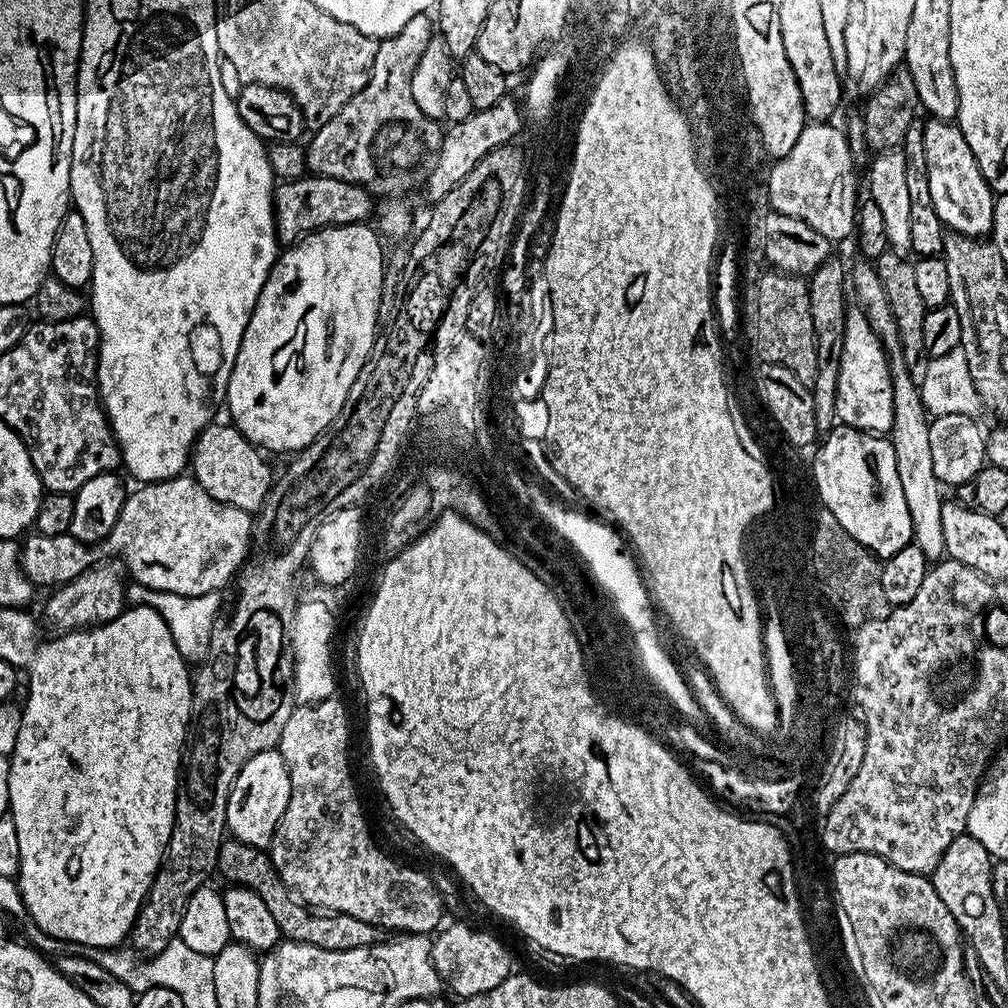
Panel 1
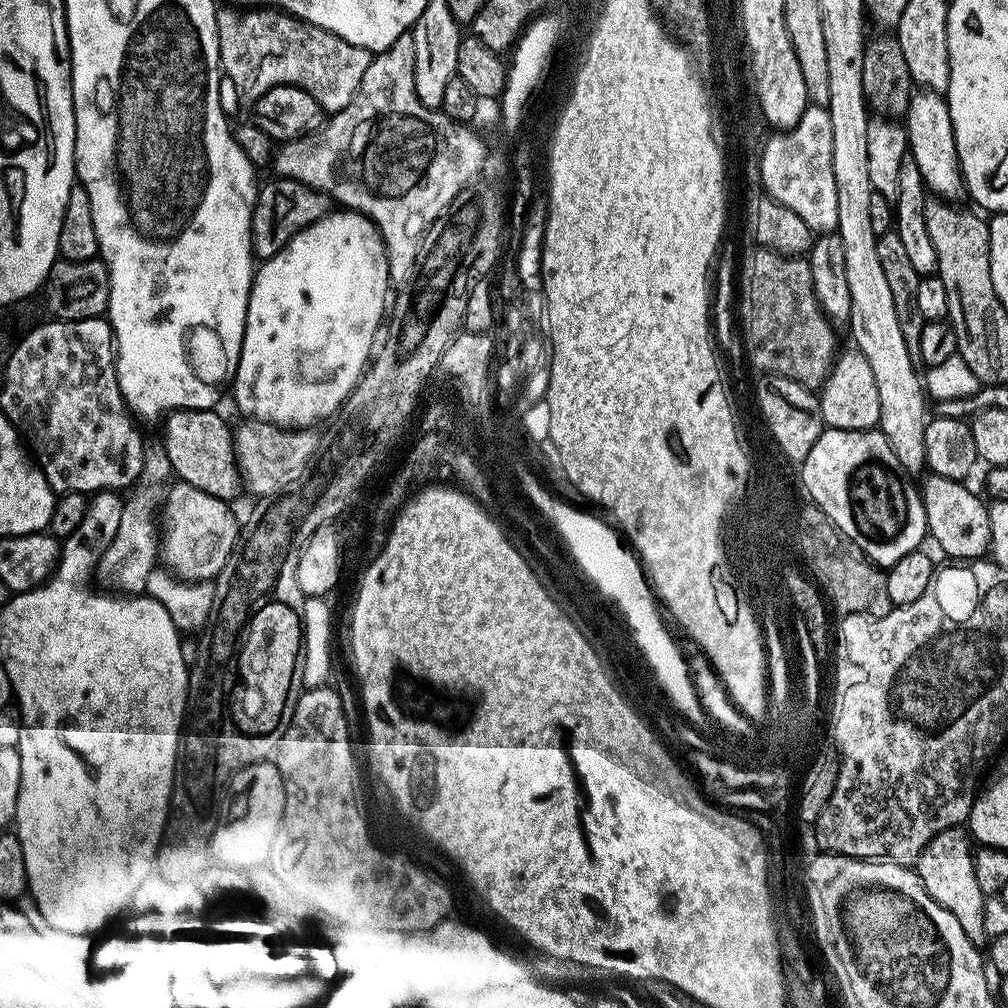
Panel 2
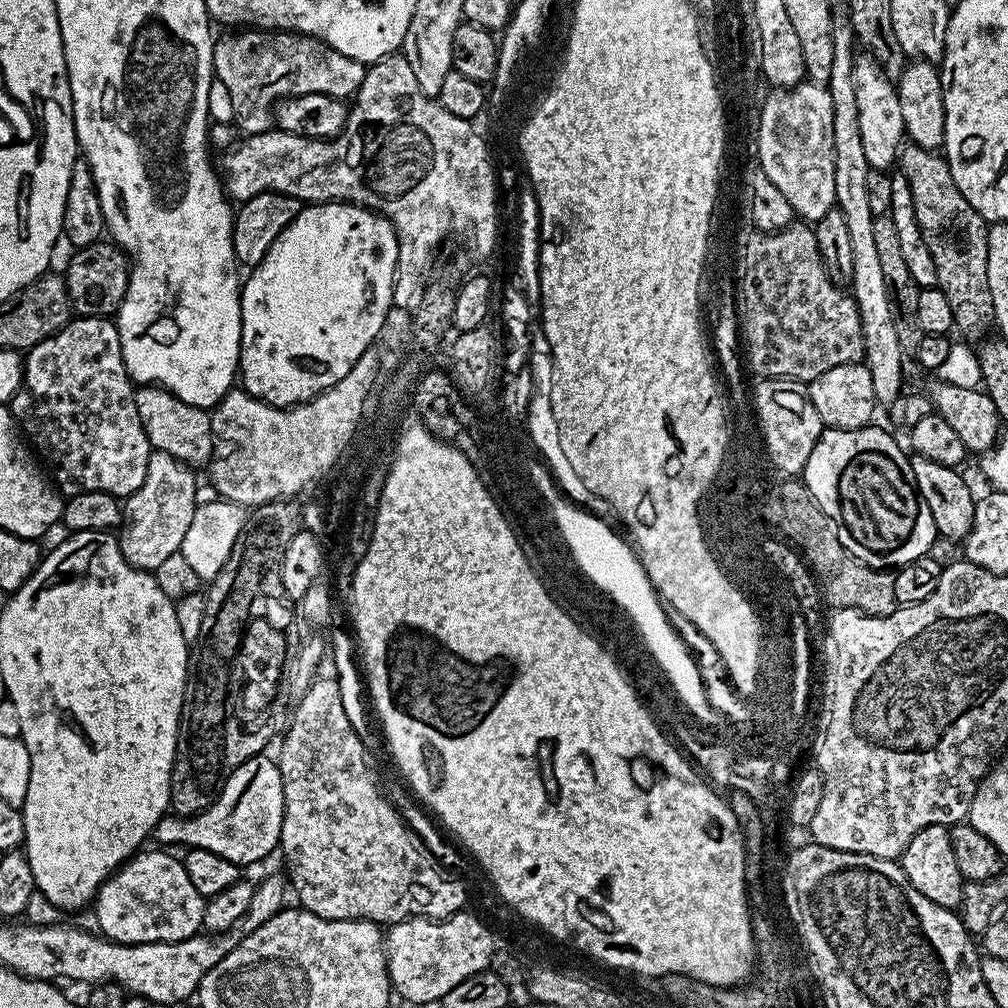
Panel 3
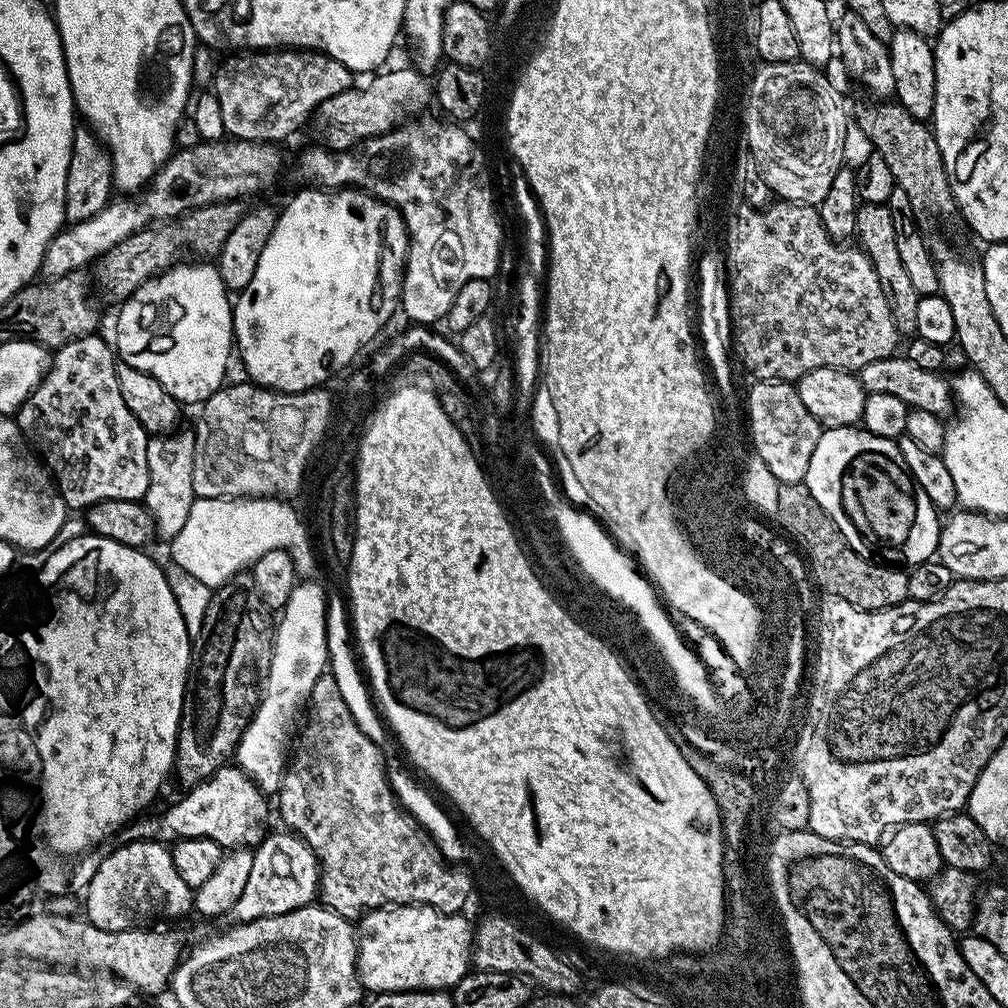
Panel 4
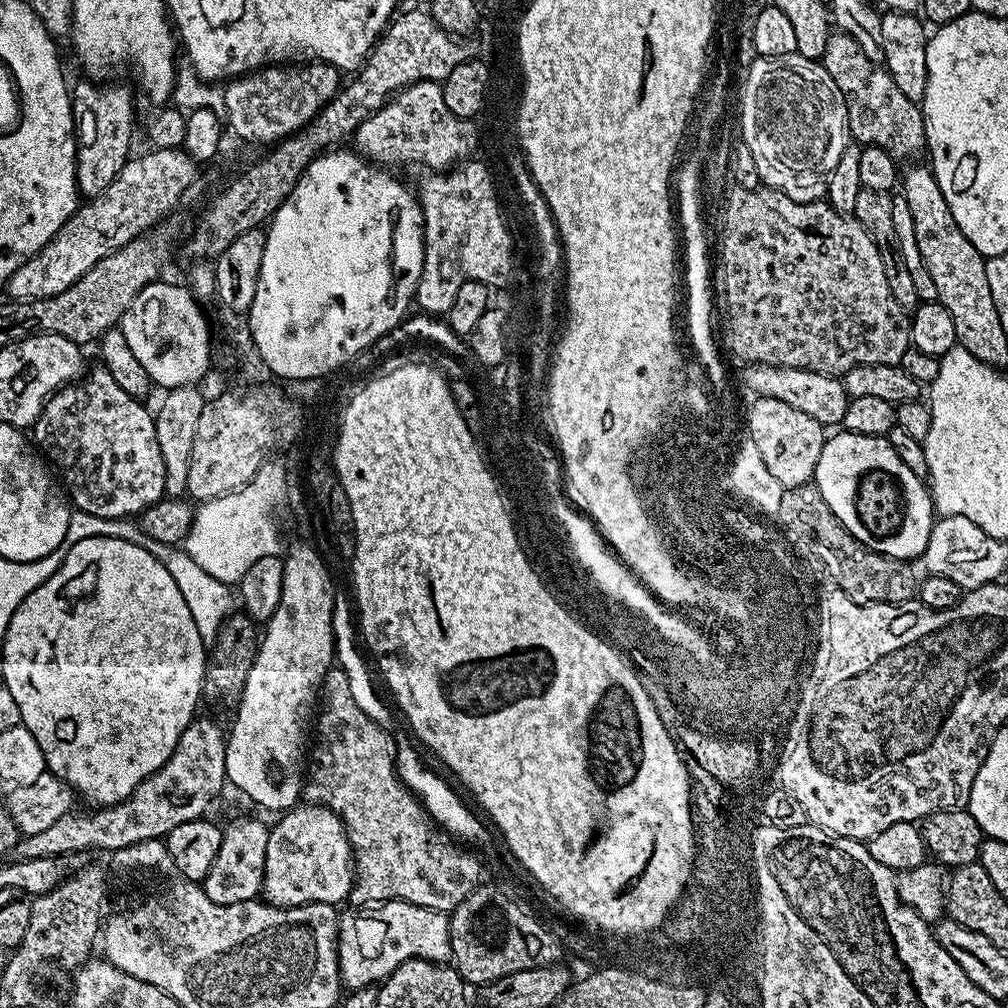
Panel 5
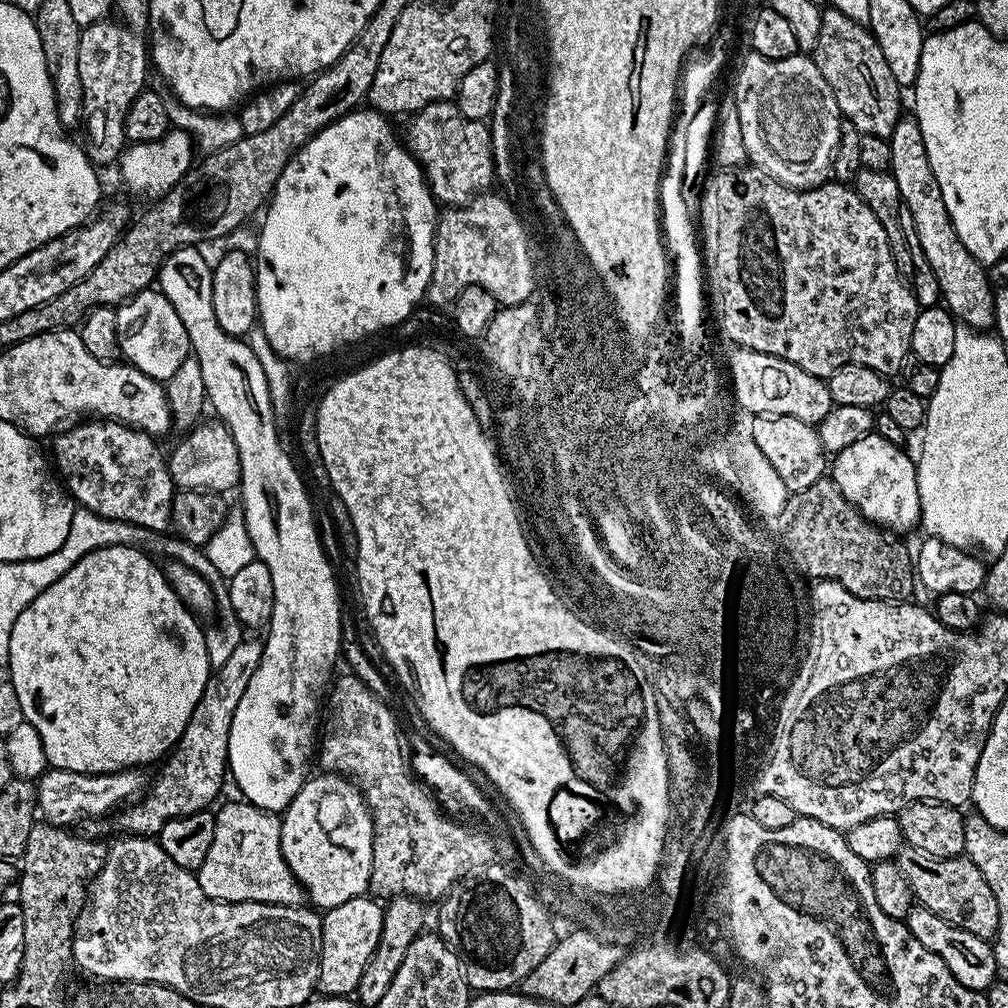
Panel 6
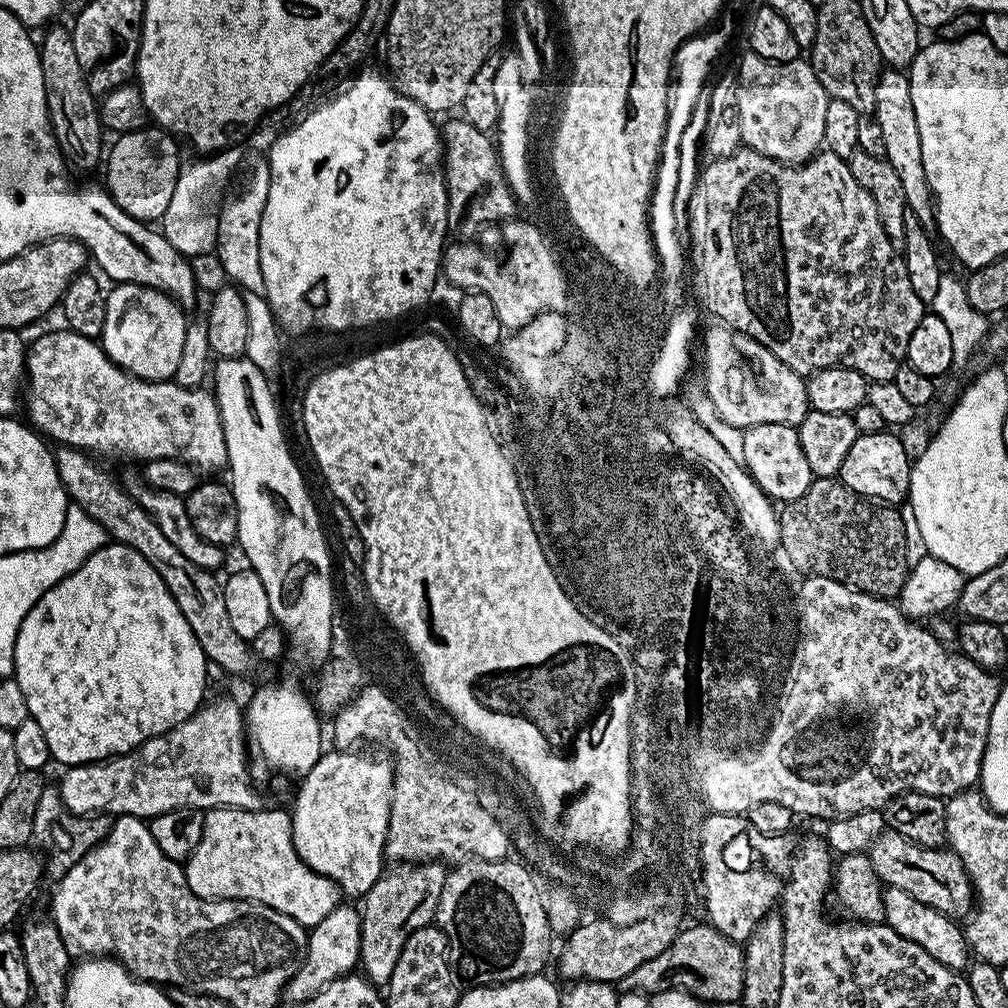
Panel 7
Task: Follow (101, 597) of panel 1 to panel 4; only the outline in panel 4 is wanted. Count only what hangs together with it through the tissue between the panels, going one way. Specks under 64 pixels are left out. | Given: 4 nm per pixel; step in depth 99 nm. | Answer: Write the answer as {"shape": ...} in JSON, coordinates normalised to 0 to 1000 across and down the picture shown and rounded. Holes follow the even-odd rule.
{"shape":[[[172,427],[166,431],[155,431],[147,438],[145,458],[149,466],[149,482],[142,499],[151,507],[156,529],[170,534],[178,530],[195,496],[192,486],[193,428]]]}

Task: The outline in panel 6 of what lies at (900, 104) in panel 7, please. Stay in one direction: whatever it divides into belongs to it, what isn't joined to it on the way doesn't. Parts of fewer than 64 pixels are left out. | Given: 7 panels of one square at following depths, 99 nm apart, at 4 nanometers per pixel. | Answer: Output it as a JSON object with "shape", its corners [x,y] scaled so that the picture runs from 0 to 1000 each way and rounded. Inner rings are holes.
{"shape":[[[894,117],[887,125],[883,141],[883,161],[885,176],[891,181],[891,192],[896,206],[903,208],[903,216],[907,220],[907,232],[911,232],[911,244],[915,244],[915,252],[927,268],[927,276],[931,276],[933,297],[955,324],[969,327],[980,327],[988,319],[988,295],[986,282],[978,271],[977,263],[971,262],[954,244],[954,236],[950,236],[950,228],[946,228],[946,220],[942,220],[942,212],[938,208],[938,200],[935,200],[935,188],[931,185],[931,177],[927,177],[927,169],[923,169],[923,157],[919,153],[919,145],[915,137],[915,129],[907,117]]]}

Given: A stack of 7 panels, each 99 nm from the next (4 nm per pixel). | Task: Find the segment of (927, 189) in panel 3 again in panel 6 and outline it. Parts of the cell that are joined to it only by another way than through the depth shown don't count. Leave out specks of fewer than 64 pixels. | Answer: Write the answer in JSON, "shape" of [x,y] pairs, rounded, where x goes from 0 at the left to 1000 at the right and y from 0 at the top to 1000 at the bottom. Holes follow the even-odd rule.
{"shape":[[[821,6],[814,11],[813,17],[815,30],[804,56],[812,69],[815,69],[815,77],[819,77],[823,89],[827,89],[834,116],[850,127],[854,135],[884,135],[887,125],[895,117],[895,84],[889,80],[887,73],[883,73],[875,46],[871,46],[858,25],[847,22],[847,18],[839,18],[835,10]]]}

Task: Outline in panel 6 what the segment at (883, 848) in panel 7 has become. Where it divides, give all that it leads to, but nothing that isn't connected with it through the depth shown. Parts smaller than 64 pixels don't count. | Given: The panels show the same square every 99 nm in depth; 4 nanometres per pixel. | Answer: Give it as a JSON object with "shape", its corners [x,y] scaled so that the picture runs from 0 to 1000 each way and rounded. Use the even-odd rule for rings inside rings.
{"shape":[[[897,839],[887,852],[912,900],[931,907],[931,911],[975,933],[983,934],[987,930],[990,923],[990,891],[986,891],[986,883],[982,883],[982,875],[978,875],[974,863],[970,863],[959,848],[927,851],[923,847],[915,847],[915,843]]]}

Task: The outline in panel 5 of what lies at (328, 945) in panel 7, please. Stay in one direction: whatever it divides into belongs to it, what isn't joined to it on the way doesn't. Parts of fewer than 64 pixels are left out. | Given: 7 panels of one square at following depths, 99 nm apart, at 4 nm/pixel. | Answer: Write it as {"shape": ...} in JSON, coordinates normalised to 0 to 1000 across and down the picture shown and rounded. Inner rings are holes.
{"shape":[[[383,893],[372,899],[345,905],[336,910],[333,922],[333,949],[337,955],[337,974],[342,981],[367,979],[384,972],[387,965],[404,952],[427,952],[430,956],[440,956],[448,952],[446,931],[446,909],[434,901],[420,901],[402,893]]]}

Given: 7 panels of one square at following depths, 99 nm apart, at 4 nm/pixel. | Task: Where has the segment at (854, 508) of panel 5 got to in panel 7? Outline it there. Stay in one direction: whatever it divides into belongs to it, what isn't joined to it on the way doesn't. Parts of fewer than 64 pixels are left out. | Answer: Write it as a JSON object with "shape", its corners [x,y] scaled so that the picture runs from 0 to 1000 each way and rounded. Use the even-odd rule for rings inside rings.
{"shape":[[[878,427],[867,431],[853,431],[843,442],[843,448],[839,450],[838,457],[834,460],[831,475],[843,486],[847,486],[850,492],[889,502],[894,499],[892,496],[896,497],[900,493],[906,457],[903,452],[901,456],[901,448],[897,445],[896,438],[885,429],[888,428]]]}

